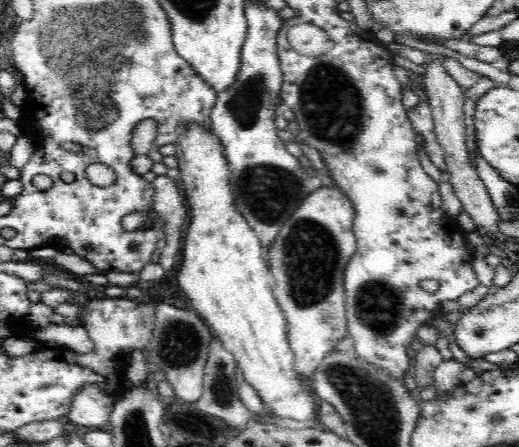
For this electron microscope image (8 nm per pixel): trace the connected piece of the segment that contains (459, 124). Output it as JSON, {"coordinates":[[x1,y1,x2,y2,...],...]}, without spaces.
{"coordinates":[[429,63,421,68,423,74,424,88,428,95,428,103,432,110,434,120,434,132,436,138,444,152,446,172,445,180,452,184,454,194,462,202,462,208,471,217,475,230,485,230,485,232,495,232,499,226,499,215,487,187,480,179,477,169,469,159,467,149,467,126,465,125,465,97,464,90,458,82,445,70,442,63]]}

